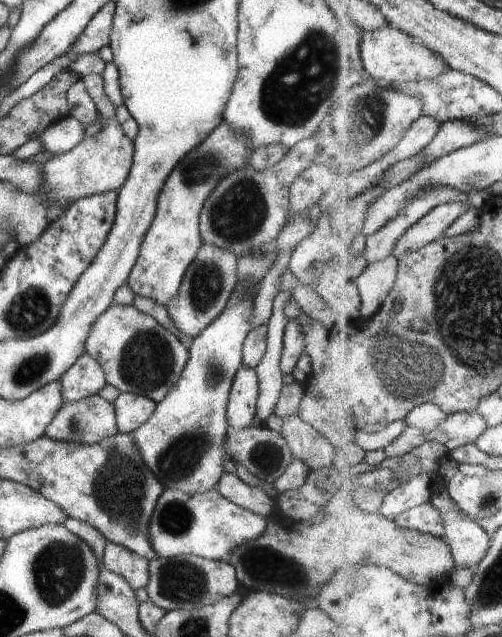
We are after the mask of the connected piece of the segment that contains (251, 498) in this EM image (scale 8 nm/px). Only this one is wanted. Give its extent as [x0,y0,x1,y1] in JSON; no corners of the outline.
[214,473,277,519]

